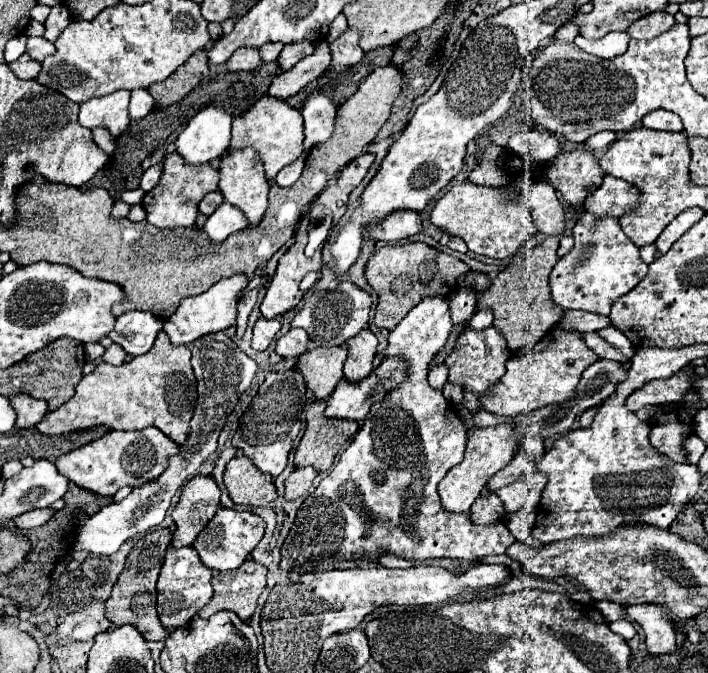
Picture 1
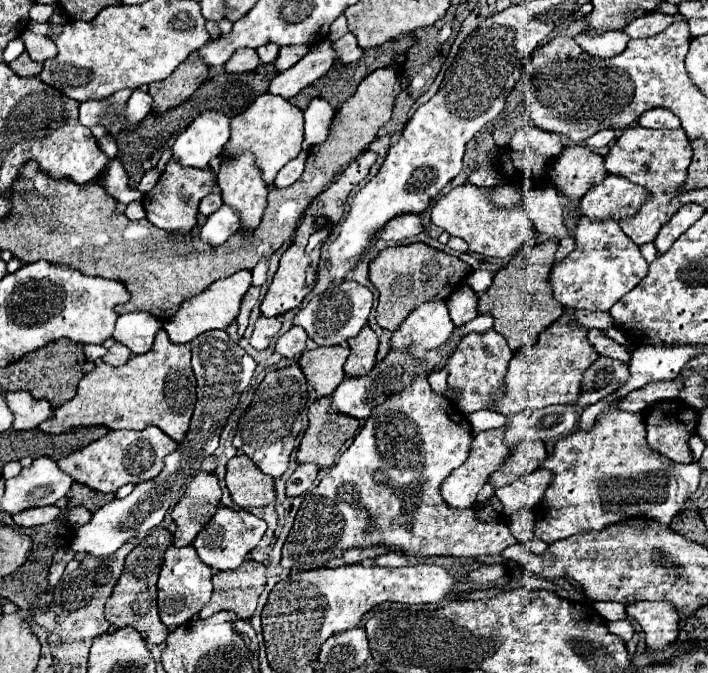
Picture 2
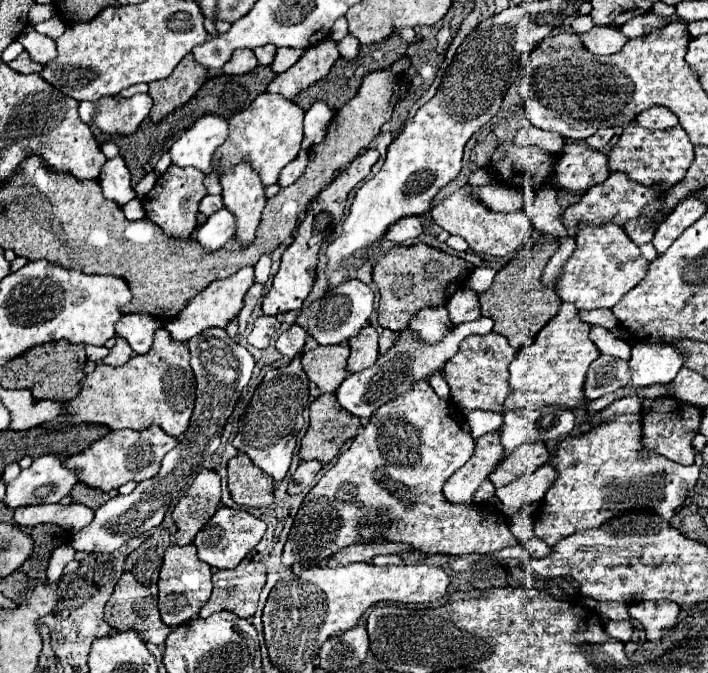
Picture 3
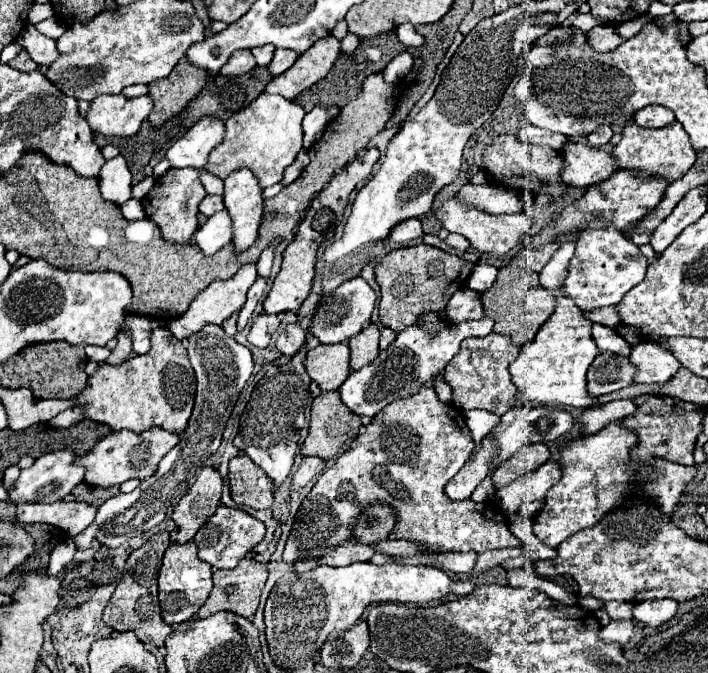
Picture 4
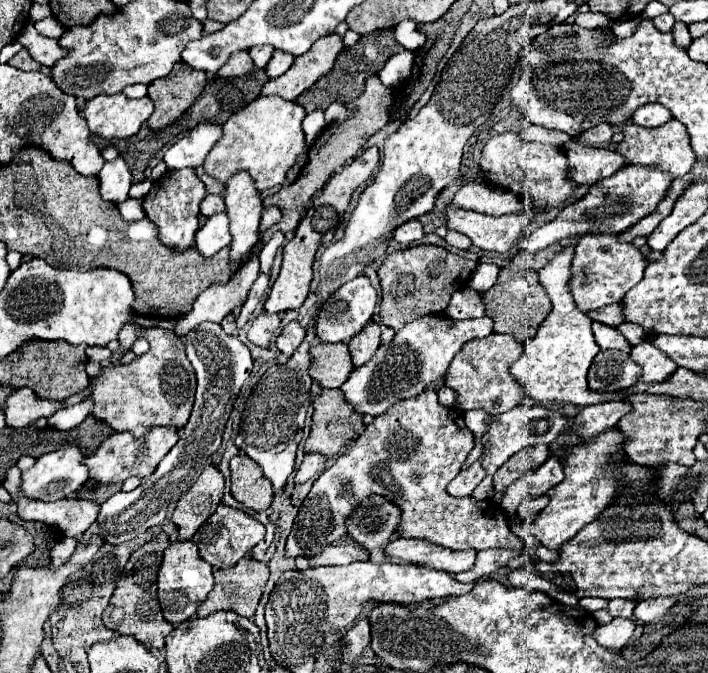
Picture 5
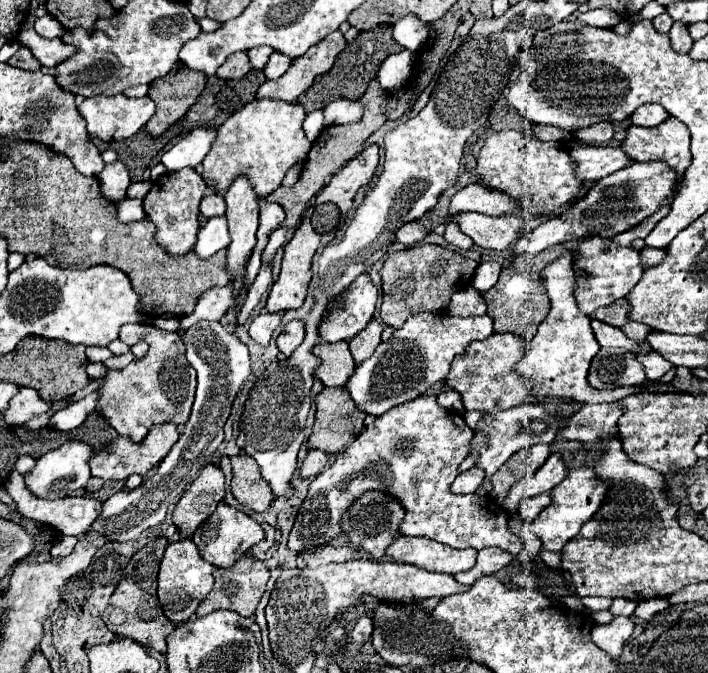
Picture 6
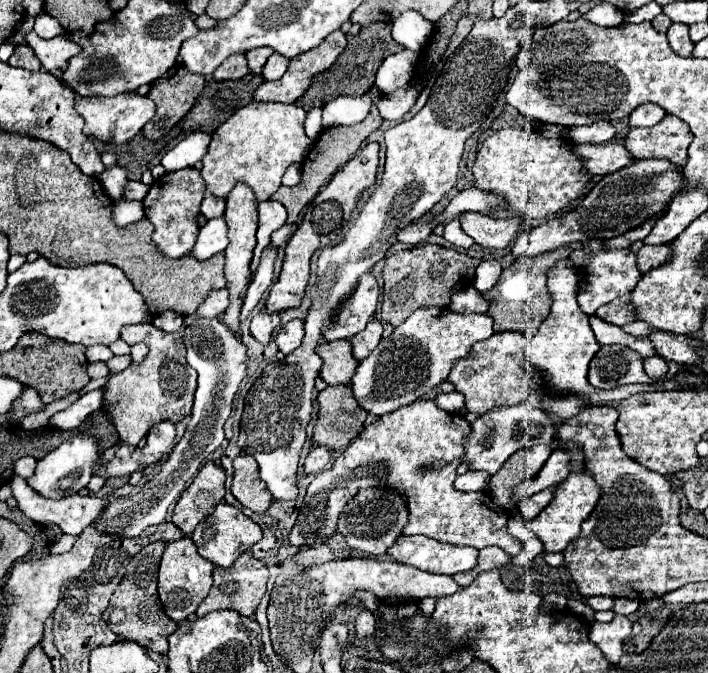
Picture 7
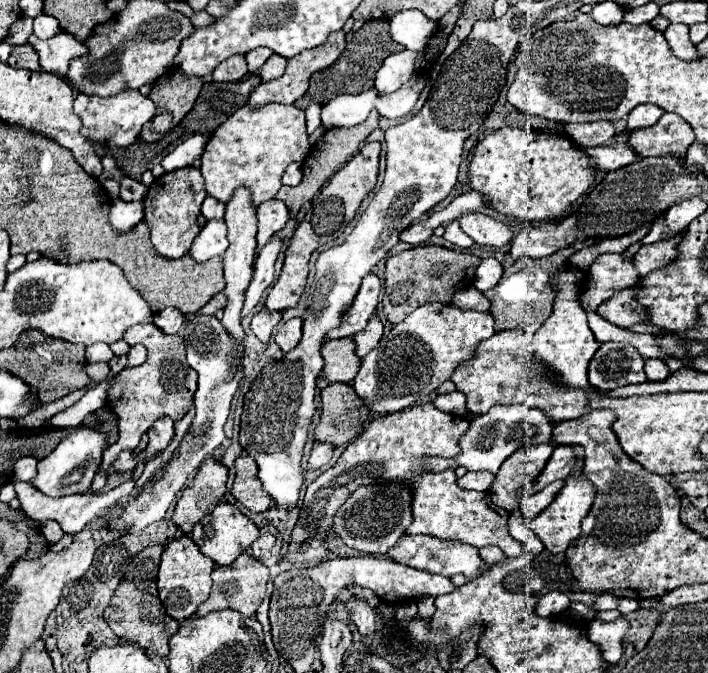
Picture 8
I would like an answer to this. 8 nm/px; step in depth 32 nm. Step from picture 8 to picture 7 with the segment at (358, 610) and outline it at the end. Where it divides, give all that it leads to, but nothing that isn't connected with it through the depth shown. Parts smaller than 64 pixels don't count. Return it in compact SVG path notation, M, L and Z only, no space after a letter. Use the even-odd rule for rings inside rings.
M362 608L360 610L360 614L356 616L356 638L368 638L368 636L372 636L374 634L374 624L376 624L376 618L374 618L374 614L372 612L368 612L366 608Z

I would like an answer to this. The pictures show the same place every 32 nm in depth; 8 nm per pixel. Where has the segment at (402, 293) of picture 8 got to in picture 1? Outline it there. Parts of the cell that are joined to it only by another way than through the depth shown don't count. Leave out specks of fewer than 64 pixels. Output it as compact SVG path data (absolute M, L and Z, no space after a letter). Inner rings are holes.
M422 242L404 246L384 246L376 248L366 262L366 280L378 294L378 306L374 314L374 324L378 328L392 330L424 296L448 296L456 290L456 278L470 268L458 258L430 248Z

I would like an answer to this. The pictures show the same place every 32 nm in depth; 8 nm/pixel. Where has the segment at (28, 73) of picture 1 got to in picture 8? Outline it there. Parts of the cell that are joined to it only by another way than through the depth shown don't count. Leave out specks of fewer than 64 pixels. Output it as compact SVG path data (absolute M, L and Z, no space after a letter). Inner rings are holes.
M22 44L22 46L14 46L10 58L8 58L8 64L12 68L26 68L26 70L40 70L40 64L38 64L38 56L36 56L36 50L30 46L30 44Z

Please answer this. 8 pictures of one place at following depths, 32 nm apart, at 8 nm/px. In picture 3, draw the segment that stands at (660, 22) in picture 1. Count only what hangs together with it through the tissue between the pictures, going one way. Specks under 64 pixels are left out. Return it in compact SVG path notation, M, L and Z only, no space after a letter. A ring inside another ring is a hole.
M644 14L644 16L636 16L634 20L630 20L628 24L624 24L624 28L620 28L620 32L628 38L640 38L646 36L654 30L662 30L664 26L668 26L672 22L670 16L658 16L658 14Z

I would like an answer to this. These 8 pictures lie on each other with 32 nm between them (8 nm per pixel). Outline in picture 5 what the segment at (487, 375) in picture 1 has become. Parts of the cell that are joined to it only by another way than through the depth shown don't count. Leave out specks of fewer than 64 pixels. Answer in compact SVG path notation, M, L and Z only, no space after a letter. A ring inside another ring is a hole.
M492 332L492 336L482 340L468 340L454 356L452 364L448 366L448 374L444 376L444 382L456 392L456 402L462 406L462 410L480 408L496 416L520 404L524 396L520 396L520 384L516 384L514 376L510 374L510 364L520 358L522 350L524 346L516 344L516 340L512 340L508 334Z

